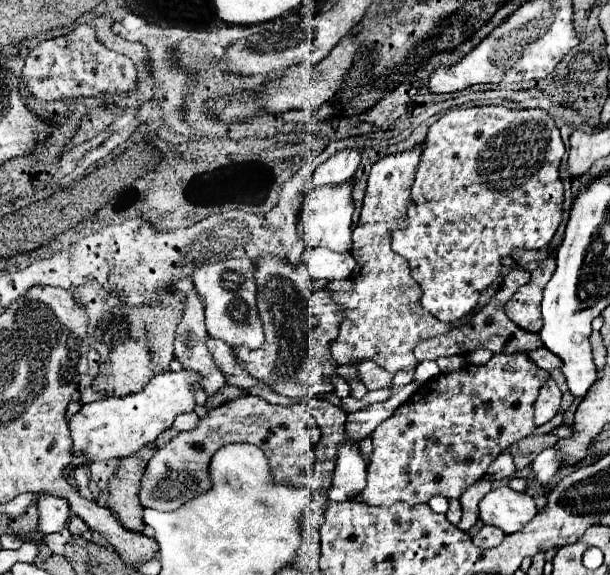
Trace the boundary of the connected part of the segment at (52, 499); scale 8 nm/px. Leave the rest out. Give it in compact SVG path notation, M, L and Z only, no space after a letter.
M40 492L36 498L36 506L38 506L38 534L40 536L60 532L66 526L70 518L70 508L64 498Z

